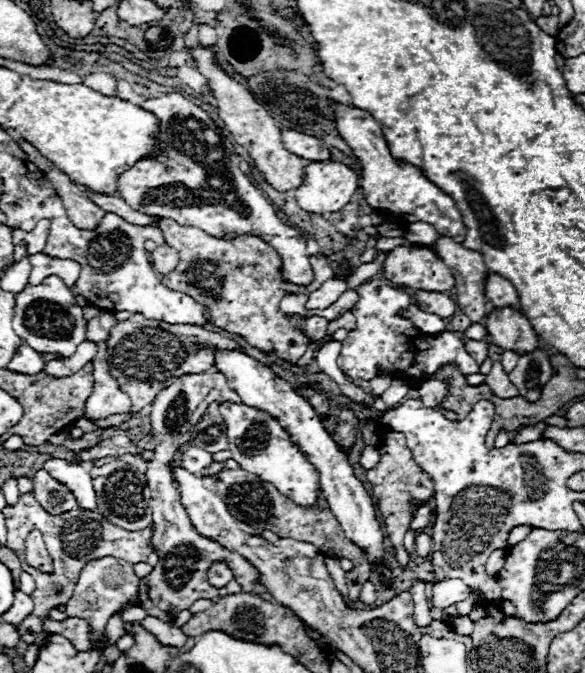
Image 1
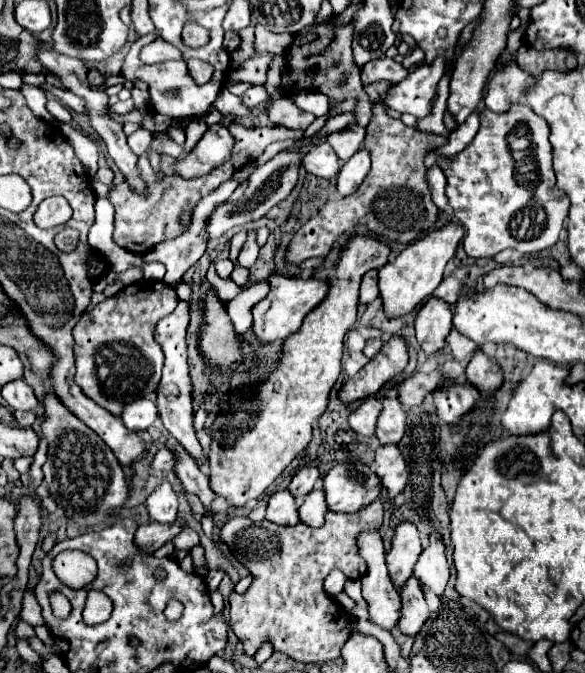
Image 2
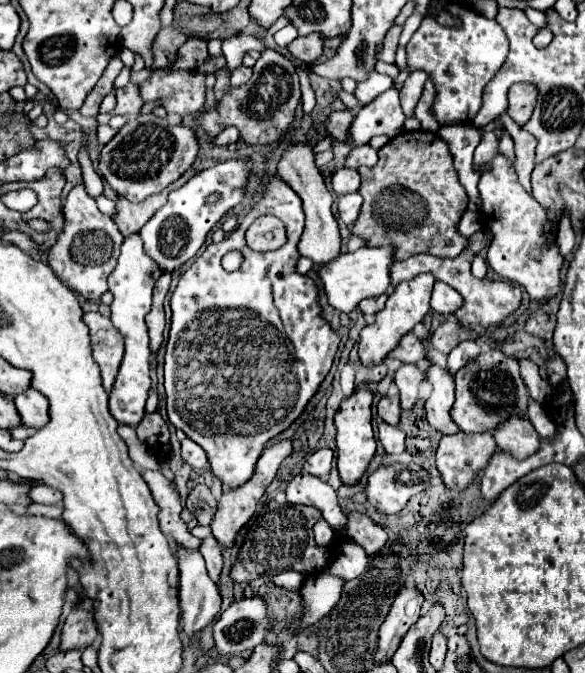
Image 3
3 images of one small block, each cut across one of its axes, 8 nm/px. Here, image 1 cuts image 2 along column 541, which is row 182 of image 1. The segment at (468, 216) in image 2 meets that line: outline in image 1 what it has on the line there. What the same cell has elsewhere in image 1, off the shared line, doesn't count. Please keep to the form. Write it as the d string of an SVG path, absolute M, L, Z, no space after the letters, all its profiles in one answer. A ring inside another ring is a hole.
M178 92L144 100L140 106L144 110L154 110L154 114L158 114L158 122L162 122L162 134L158 134L158 148L162 152L162 158L142 158L130 170L124 170L118 176L118 194L134 210L142 210L144 214L154 218L174 218L174 222L178 222L180 226L198 226L200 230L206 230L206 234L214 234L214 238L236 238L238 234L254 234L282 256L282 274L288 282L300 286L310 284L314 274L306 254L306 238L296 228L282 222L276 216L270 200L262 196L262 192L250 182L244 172L240 172L240 158L236 154L232 136L226 136L206 110L202 110Z

